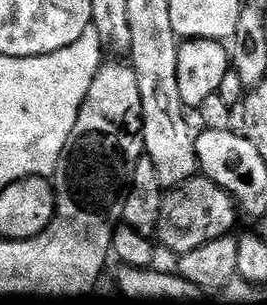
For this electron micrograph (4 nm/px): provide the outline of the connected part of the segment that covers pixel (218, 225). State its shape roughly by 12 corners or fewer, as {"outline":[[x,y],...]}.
{"outline":[[195,180],[166,207],[157,238],[175,256],[228,237],[237,207]]}

